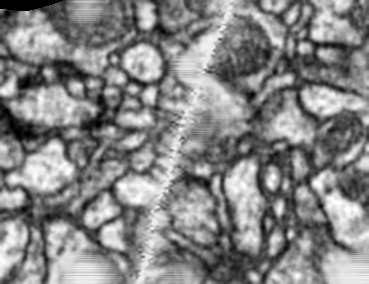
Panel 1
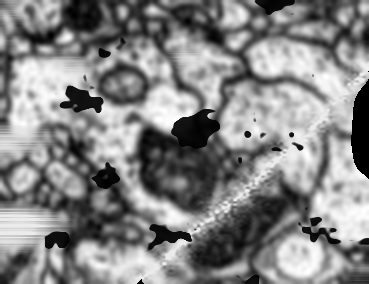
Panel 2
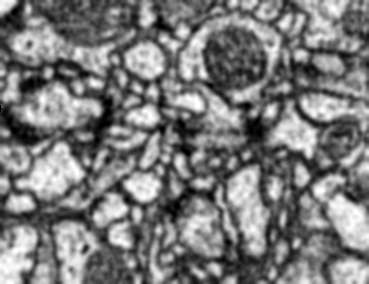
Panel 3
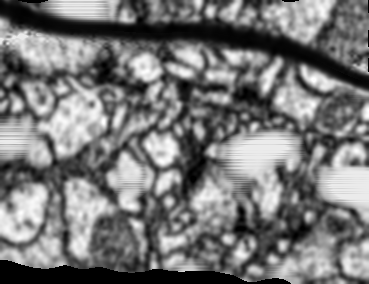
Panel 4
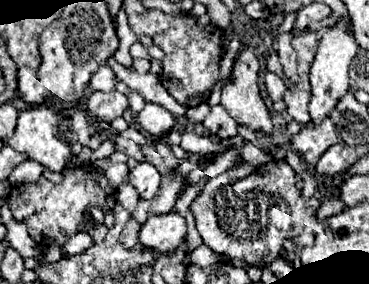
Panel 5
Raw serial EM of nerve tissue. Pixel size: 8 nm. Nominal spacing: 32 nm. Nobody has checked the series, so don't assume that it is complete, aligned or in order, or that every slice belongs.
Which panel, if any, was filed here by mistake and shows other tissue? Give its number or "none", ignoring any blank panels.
2

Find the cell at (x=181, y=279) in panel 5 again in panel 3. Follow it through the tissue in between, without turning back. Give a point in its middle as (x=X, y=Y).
(x=146, y=18)

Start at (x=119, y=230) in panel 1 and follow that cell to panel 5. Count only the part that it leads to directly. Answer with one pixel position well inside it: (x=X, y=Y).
(x=104, y=78)

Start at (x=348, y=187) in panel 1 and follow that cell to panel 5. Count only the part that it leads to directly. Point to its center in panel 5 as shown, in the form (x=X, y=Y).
(x=365, y=71)

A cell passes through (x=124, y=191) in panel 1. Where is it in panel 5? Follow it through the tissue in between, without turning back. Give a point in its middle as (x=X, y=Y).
(x=155, y=120)

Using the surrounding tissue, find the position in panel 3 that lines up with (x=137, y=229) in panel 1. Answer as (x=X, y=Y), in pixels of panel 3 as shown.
(x=143, y=226)

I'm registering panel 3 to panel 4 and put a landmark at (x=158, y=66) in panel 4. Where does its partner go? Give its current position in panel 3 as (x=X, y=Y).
(x=159, y=113)

